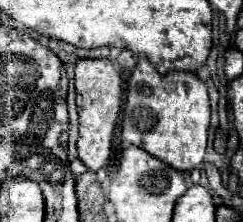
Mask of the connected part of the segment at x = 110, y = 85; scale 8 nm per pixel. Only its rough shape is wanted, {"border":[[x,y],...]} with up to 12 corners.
{"border":[[111,60],[75,64],[77,154],[97,172],[111,156],[121,72]]}

